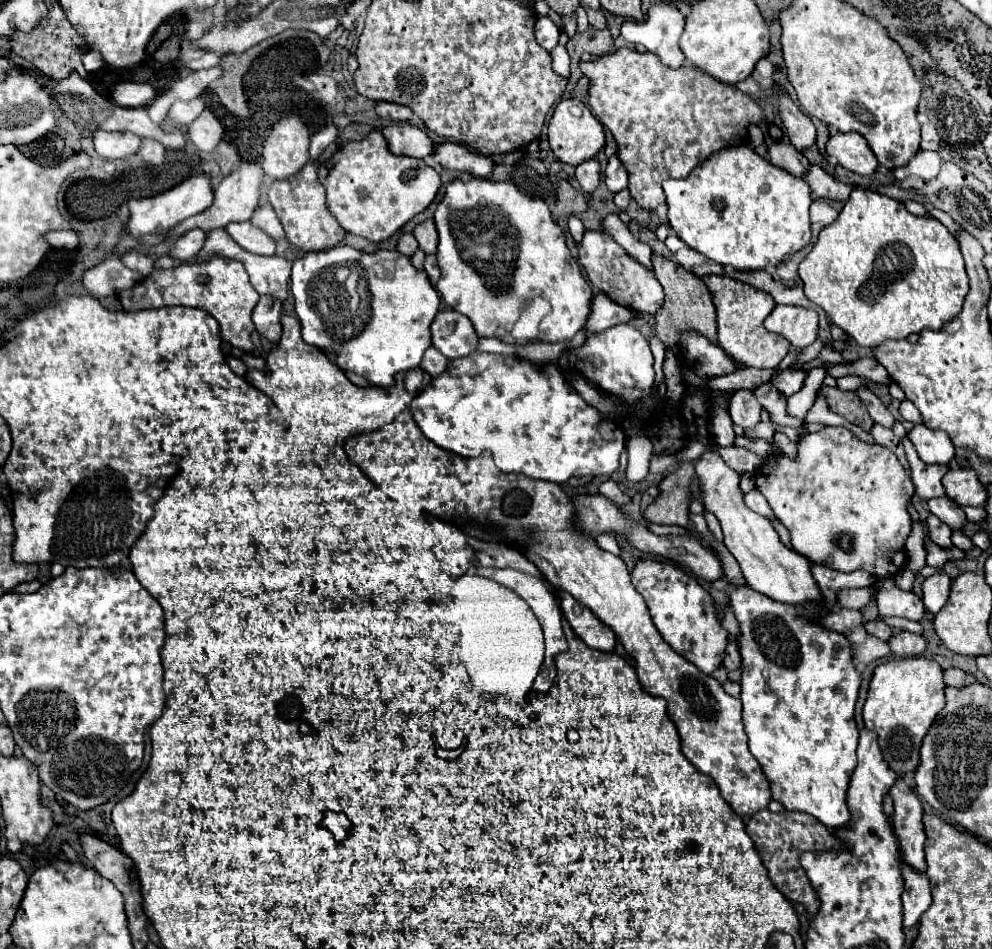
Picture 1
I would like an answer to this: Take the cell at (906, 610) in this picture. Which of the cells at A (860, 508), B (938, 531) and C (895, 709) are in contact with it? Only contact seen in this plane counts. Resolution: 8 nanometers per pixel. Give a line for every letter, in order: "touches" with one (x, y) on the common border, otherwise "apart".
A: touches (884, 577)
B: apart
C: apart

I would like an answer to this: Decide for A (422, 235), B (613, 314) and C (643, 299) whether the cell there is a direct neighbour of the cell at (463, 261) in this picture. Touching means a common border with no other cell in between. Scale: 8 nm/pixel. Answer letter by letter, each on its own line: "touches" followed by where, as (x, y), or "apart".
A: touches (437, 235)
B: touches (591, 309)
C: touches (585, 275)

